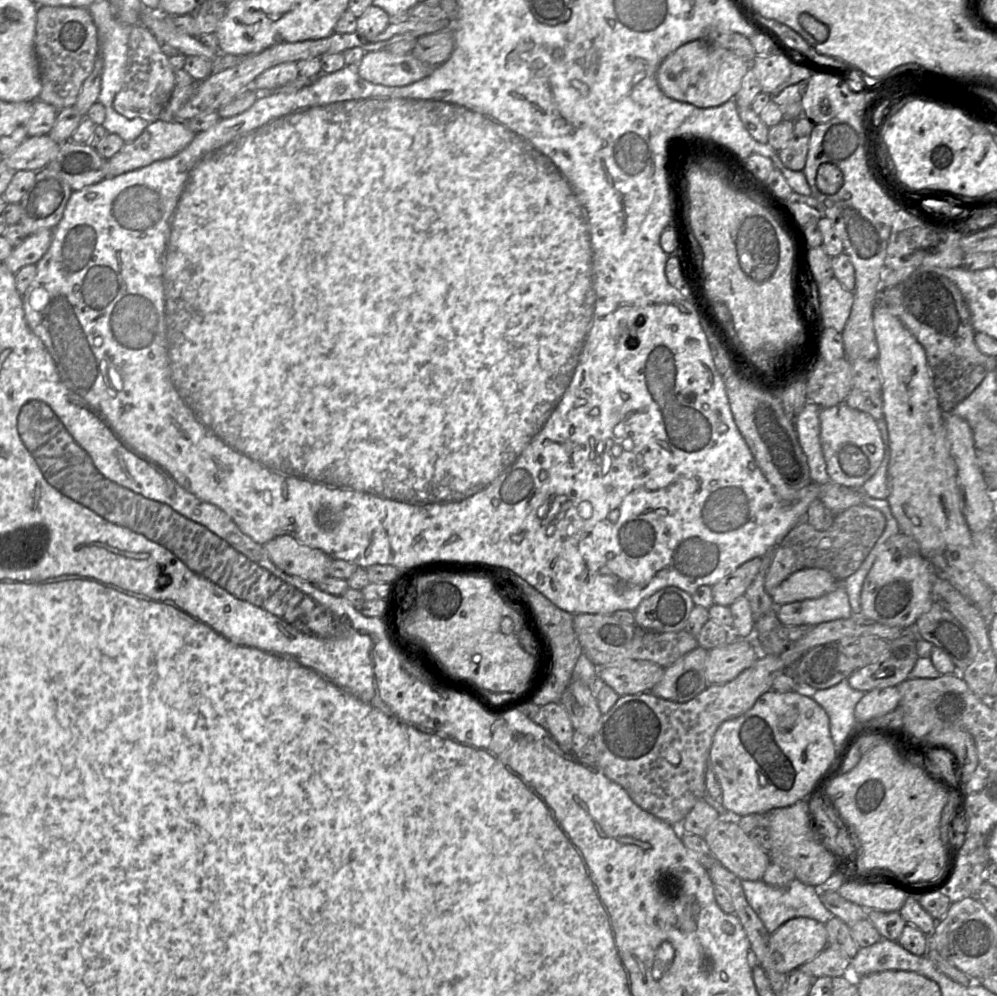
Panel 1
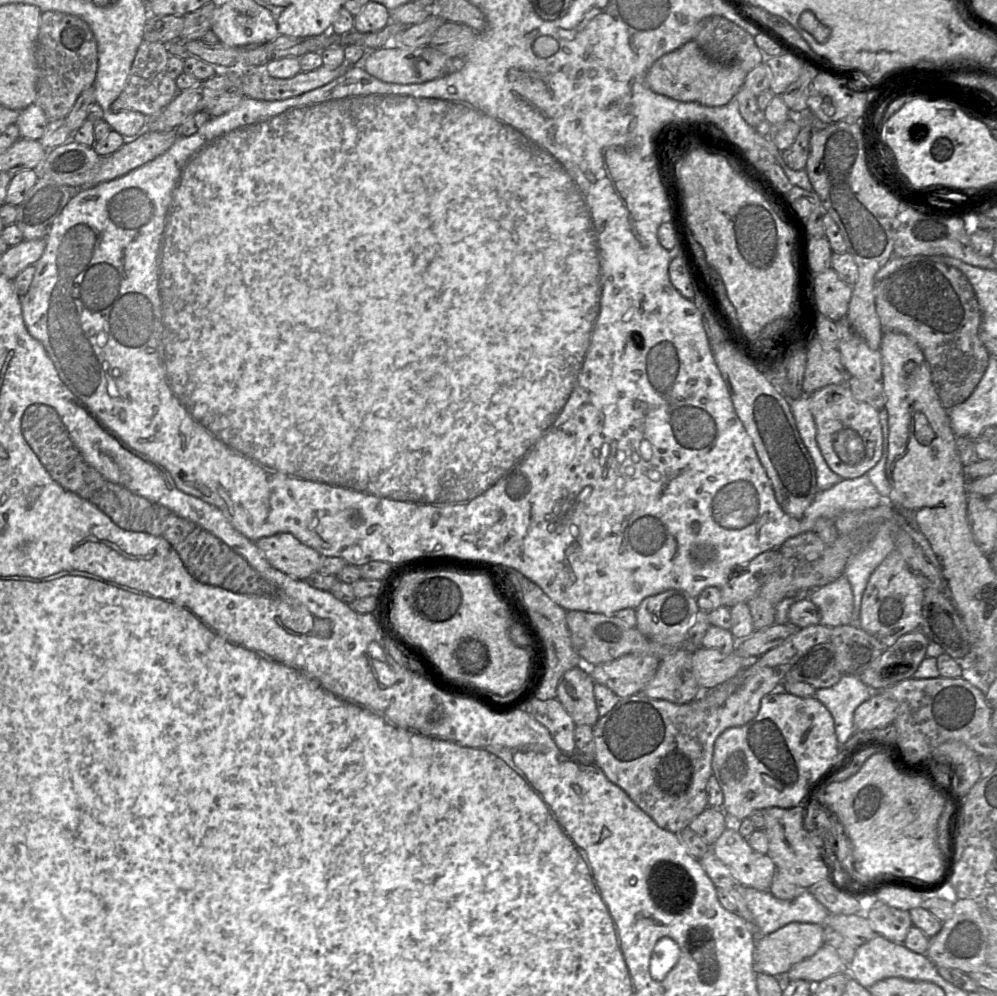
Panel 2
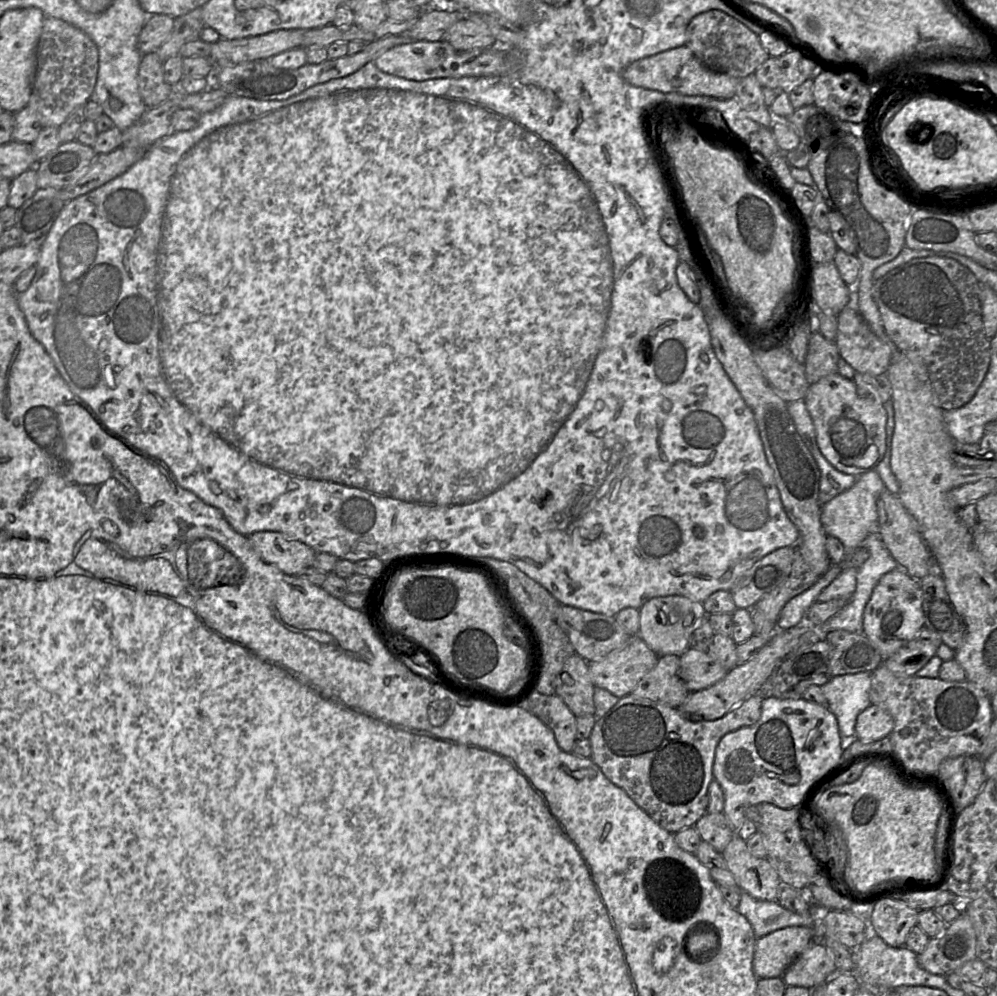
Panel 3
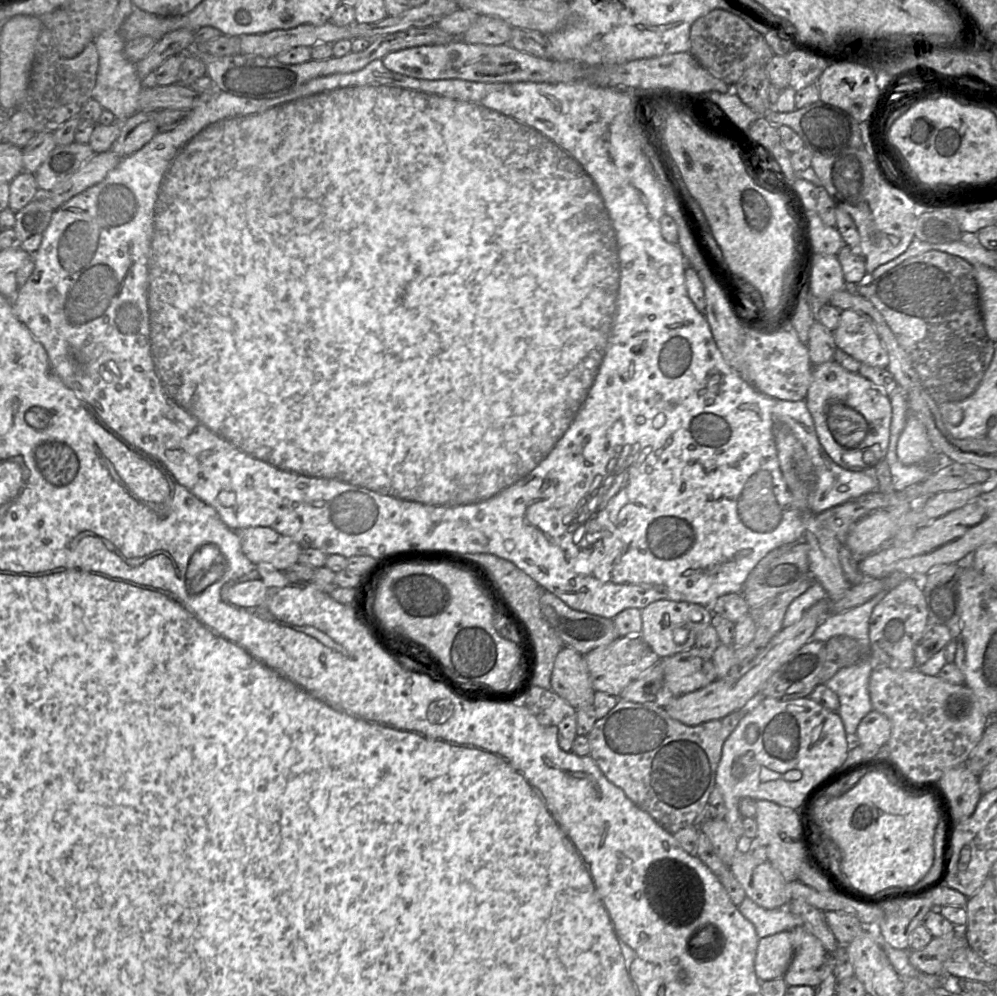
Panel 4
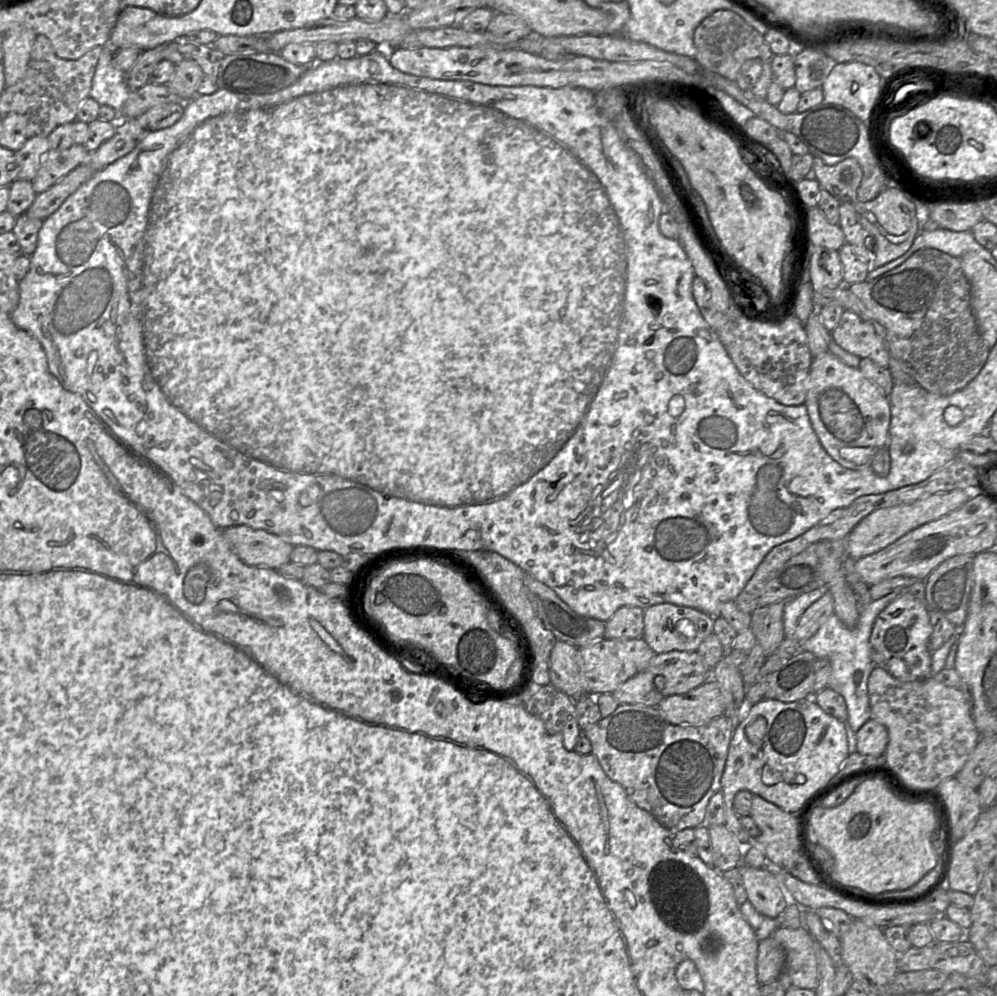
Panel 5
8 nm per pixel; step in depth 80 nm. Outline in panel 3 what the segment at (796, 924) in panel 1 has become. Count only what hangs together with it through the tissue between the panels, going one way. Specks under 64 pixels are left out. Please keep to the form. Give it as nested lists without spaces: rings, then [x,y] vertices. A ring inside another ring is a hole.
[[[790,926],[756,941],[753,971],[758,979],[782,977],[790,964],[815,940],[811,927]]]

